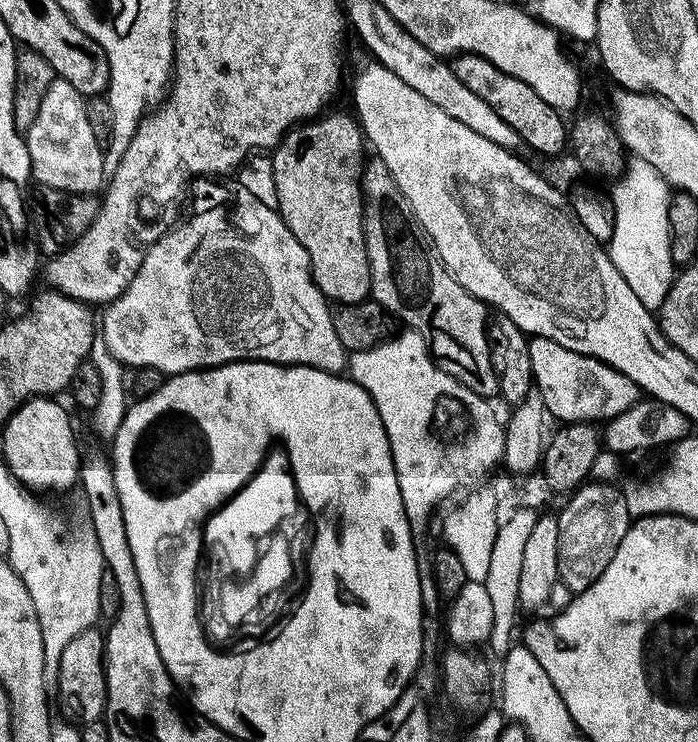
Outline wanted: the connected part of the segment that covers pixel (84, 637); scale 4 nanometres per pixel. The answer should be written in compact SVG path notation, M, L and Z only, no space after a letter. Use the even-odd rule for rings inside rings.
M93 626L82 630L73 638L58 662L58 678L54 685L54 700L60 703L60 712L65 721L83 726L101 719L106 706L106 674L104 673L105 633Z

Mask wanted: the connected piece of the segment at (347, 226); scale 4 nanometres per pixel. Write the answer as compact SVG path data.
M331 112L289 128L271 153L274 186L278 194L276 208L290 234L302 242L308 255L312 281L320 293L336 304L357 304L369 299L372 290L370 262L364 241L364 189L360 186L366 163L366 137L355 115Z

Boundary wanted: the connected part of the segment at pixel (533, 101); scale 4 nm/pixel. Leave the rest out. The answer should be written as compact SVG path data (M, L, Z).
M473 52L457 55L451 61L451 66L458 74L459 80L473 94L478 94L478 98L482 98L482 102L486 102L490 110L494 110L494 114L502 118L502 122L520 133L521 141L525 145L529 144L534 151L541 152L544 158L556 157L565 151L570 132L566 124L564 128L564 120L560 117L563 115L554 106L550 106L550 102L542 102L542 98L538 98L538 94L534 94L534 90L530 90L530 86L526 86L522 78L514 78L506 74L506 70L498 70L494 62Z

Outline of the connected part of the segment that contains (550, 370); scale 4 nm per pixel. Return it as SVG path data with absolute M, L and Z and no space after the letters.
M541 336L529 339L533 383L543 400L545 411L561 423L593 423L616 419L631 405L639 401L636 383L609 364L593 356L559 346L558 342Z

